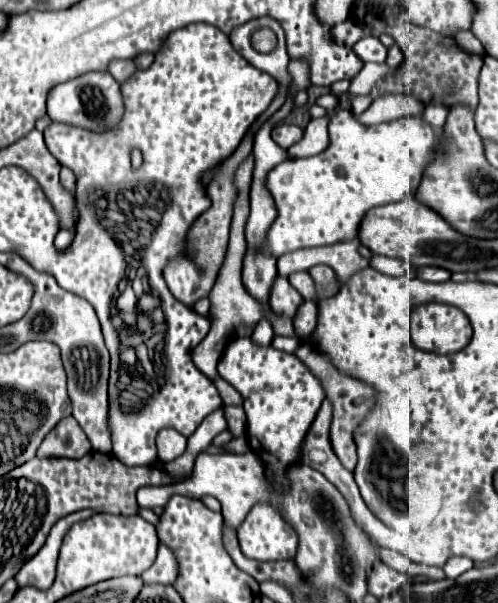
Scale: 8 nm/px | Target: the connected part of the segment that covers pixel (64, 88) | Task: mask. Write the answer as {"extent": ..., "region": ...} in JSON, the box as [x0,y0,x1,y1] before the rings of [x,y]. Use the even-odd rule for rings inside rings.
{"extent":[46,71,122,131],"region":[[[90,71],[66,83],[58,83],[48,91],[46,101],[48,117],[52,121],[78,125],[92,131],[106,131],[114,127],[122,117],[122,97],[120,97],[120,83],[104,71]]]}

